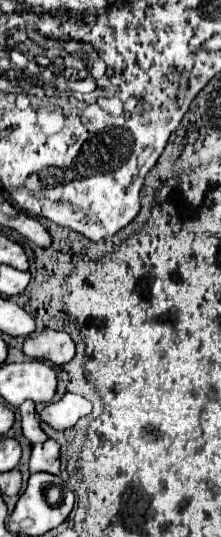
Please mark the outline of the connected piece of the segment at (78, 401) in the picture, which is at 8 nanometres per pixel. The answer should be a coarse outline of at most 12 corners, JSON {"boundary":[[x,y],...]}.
{"boundary":[[67,391],[39,411],[41,421],[65,431],[91,413],[85,397]]}

